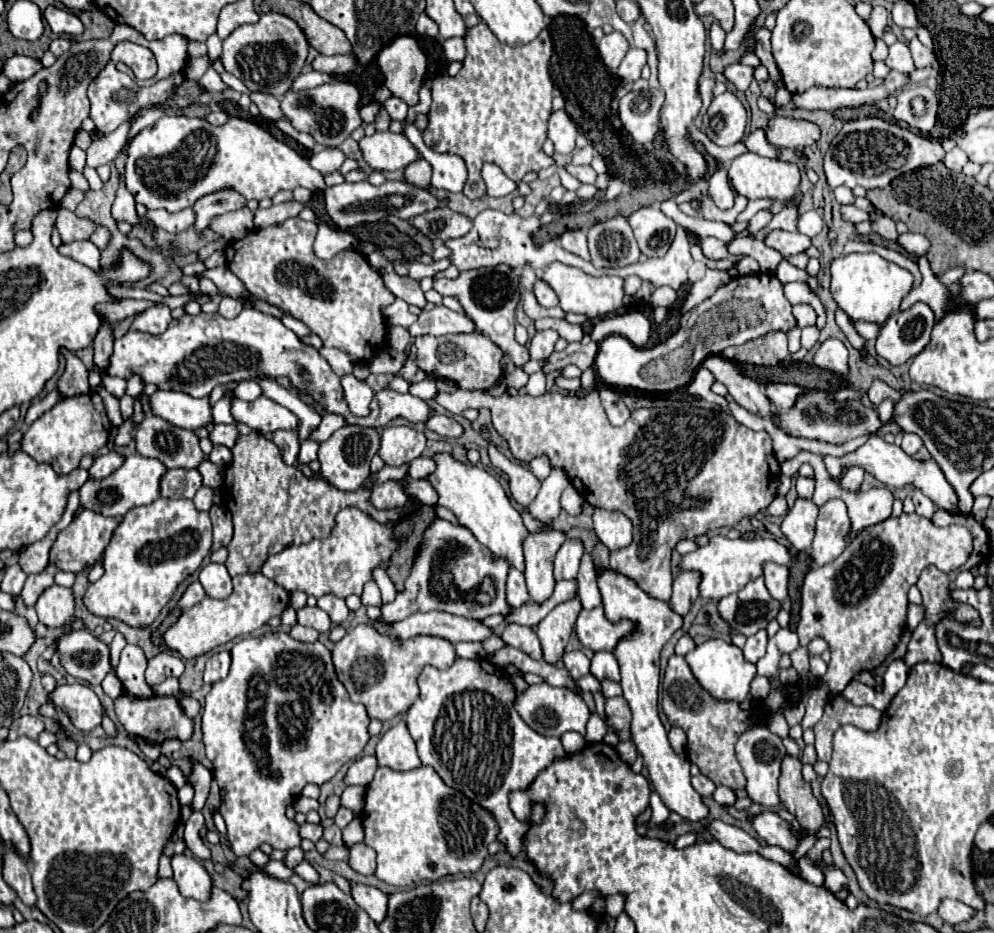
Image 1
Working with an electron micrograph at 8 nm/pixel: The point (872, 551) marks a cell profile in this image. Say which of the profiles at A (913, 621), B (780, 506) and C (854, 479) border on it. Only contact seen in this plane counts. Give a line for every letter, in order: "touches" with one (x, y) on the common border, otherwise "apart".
A: touches (905, 616)
B: apart
C: apart

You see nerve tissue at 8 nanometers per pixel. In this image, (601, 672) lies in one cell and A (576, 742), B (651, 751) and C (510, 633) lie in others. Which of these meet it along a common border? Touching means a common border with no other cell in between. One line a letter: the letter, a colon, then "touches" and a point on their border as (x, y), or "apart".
A: apart
B: touches (618, 666)
C: apart

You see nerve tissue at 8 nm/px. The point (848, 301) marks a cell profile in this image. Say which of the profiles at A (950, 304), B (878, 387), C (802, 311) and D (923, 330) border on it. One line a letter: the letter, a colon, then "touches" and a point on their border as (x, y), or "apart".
A: touches (904, 297)
B: apart
C: apart
D: touches (889, 317)

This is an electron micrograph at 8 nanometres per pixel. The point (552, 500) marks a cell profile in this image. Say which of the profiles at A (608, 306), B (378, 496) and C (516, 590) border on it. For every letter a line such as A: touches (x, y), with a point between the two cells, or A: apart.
A: apart
B: apart
C: apart

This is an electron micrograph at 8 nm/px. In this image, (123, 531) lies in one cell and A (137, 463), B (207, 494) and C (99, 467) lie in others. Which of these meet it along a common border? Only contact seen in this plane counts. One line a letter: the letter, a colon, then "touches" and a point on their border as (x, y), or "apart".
A: touches (140, 505)
B: touches (197, 508)
C: apart

